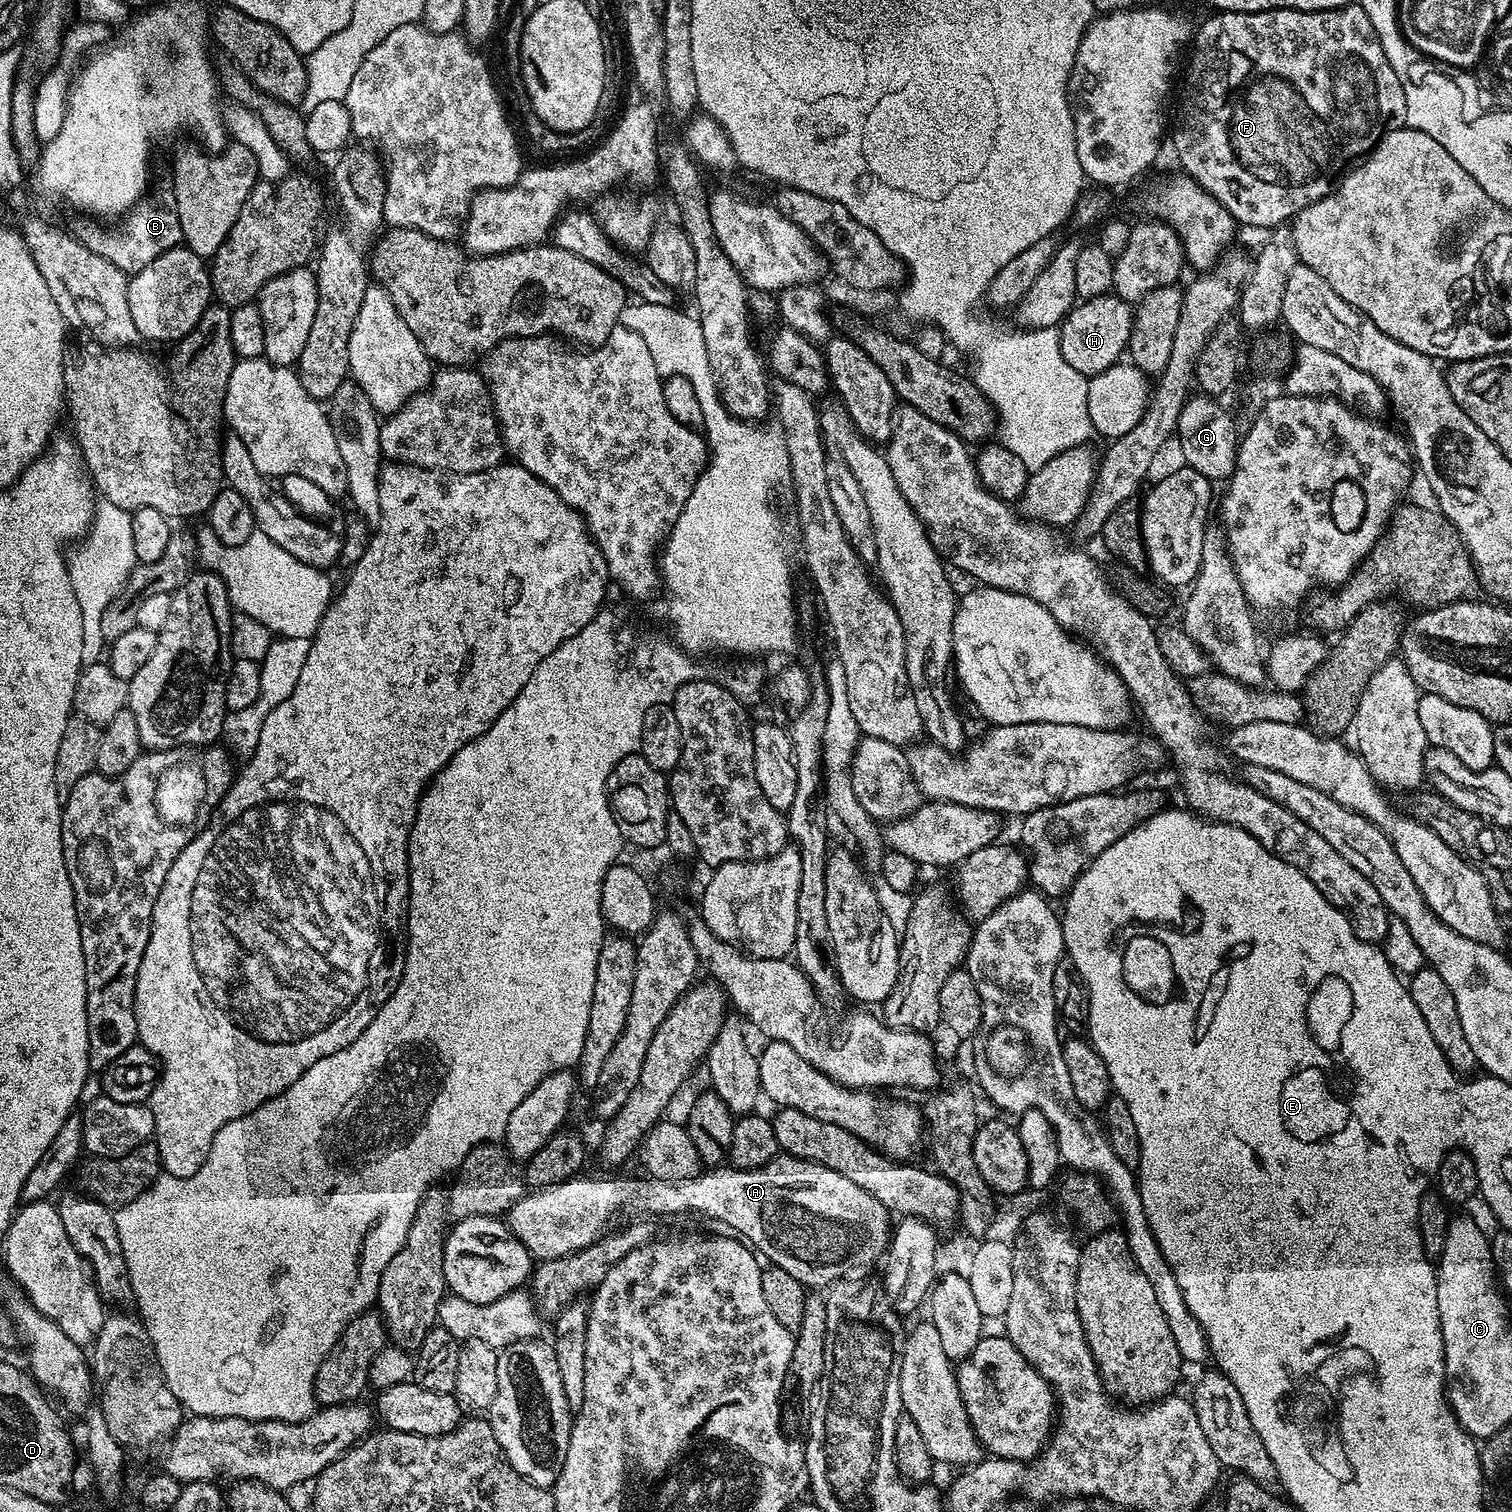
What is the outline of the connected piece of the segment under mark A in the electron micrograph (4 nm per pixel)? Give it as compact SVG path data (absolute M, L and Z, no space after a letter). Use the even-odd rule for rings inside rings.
M781 1154L774 1157L770 1163L763 1164L760 1168L734 1168L731 1166L716 1166L711 1170L701 1171L699 1176L692 1176L689 1180L654 1180L651 1178L643 1178L644 1180L623 1180L620 1176L587 1176L581 1174L579 1176L571 1176L566 1182L548 1186L546 1188L538 1188L529 1191L519 1202L506 1213L506 1223L508 1229L515 1234L518 1242L522 1242L522 1246L526 1246L526 1250L537 1261L548 1259L562 1258L566 1255L572 1255L575 1252L582 1251L584 1248L596 1242L600 1237L605 1235L607 1224L623 1210L624 1207L641 1208L641 1213L656 1216L672 1216L675 1212L701 1212L704 1216L709 1216L712 1220L717 1220L720 1224L725 1224L725 1229L731 1230L737 1237L743 1238L752 1248L762 1250L762 1254L766 1254L769 1265L786 1270L786 1274L798 1278L798 1282L803 1284L808 1290L824 1290L829 1286L843 1281L855 1268L864 1268L867 1264L872 1264L876 1259L883 1257L890 1248L890 1224L888 1228L888 1219L890 1213L886 1206L882 1206L882 1202L878 1202L878 1198L874 1198L874 1194L866 1194L866 1190L862 1190L862 1186L858 1186L855 1182L850 1182L850 1178L846 1178L842 1174L838 1174L838 1170L830 1170L830 1166L822 1166L818 1162L810 1162L803 1160L797 1156Z

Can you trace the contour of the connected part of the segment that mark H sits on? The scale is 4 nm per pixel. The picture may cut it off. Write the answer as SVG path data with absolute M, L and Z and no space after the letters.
M1115 294L1080 300L1058 325L1062 358L1066 358L1066 362L1078 370L1078 374L1089 378L1102 374L1125 355L1132 329L1133 311L1133 305L1129 301Z

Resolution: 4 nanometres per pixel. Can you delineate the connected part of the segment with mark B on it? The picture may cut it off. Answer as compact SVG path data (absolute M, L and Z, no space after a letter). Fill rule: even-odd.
M164 186L156 193L151 193L152 200L142 198L113 228L91 228L88 224L80 224L74 228L77 240L87 248L94 250L98 258L106 258L106 262L114 262L118 270L129 274L142 270L142 266L150 266L158 254L166 254L166 250L181 247L184 235L182 222L178 222L176 199L171 187ZM121 223L121 224L120 224Z

